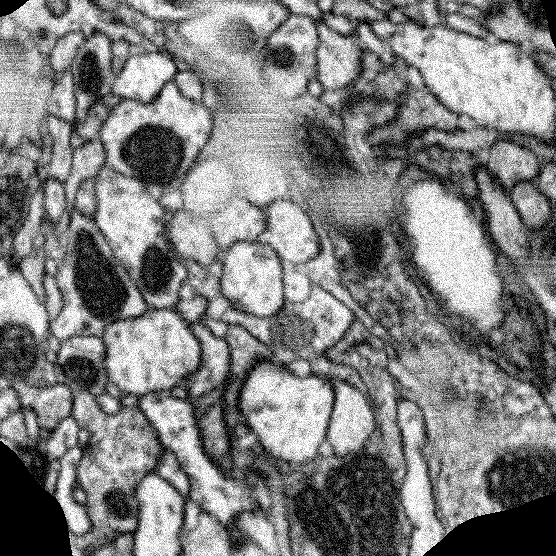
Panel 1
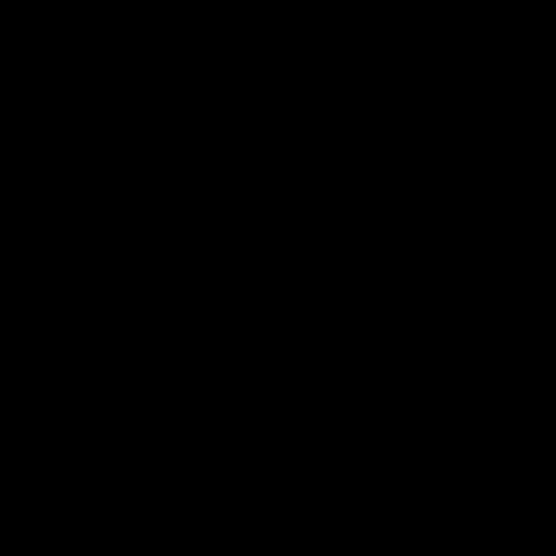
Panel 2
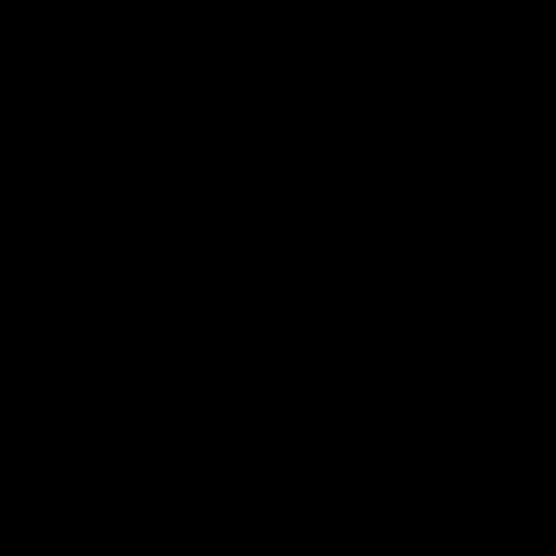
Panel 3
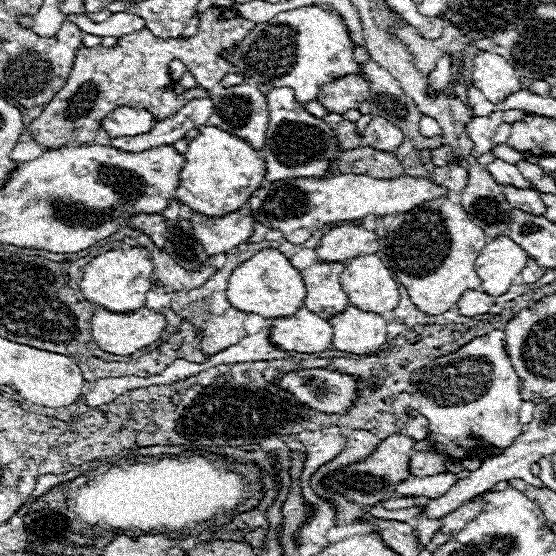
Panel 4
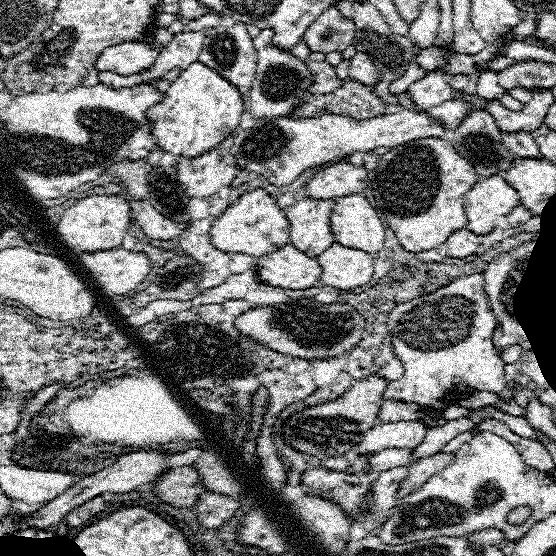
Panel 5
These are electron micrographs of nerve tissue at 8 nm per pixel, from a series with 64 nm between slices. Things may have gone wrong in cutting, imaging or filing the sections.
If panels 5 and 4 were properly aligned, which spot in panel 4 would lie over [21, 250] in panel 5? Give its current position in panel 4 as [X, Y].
[5, 338]

